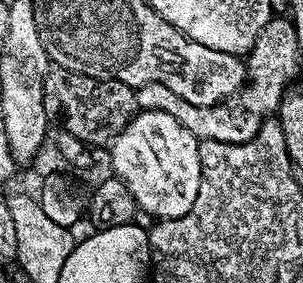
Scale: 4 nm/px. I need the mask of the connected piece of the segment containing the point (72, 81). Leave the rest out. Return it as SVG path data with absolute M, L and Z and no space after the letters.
M50 64L43 81L43 105L50 122L80 140L110 142L137 114L136 90L118 79L97 79Z

